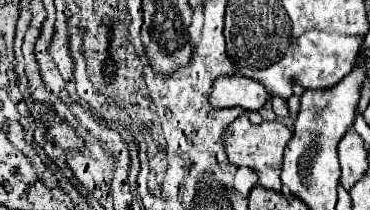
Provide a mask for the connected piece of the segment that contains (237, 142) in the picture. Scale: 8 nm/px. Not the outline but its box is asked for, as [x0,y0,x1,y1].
[222,114,292,192]

